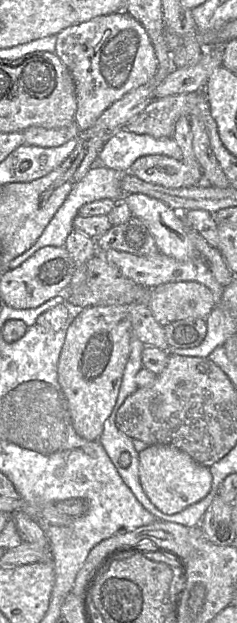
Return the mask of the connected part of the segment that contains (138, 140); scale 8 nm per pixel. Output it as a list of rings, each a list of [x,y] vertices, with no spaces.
[[[119,129],[105,142],[96,165],[129,171],[135,160],[147,155],[165,155],[182,160],[181,150],[171,137],[154,138]]]

